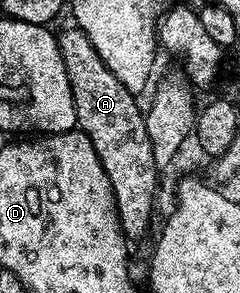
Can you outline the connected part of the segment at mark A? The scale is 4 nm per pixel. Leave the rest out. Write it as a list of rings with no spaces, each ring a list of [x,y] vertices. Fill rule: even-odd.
[[[69,26],[64,33],[59,33],[60,53],[62,62],[66,66],[66,74],[70,78],[70,90],[74,94],[74,110],[79,131],[84,132],[94,142],[94,150],[110,178],[112,193],[116,198],[116,212],[120,215],[120,226],[124,229],[124,235],[129,241],[140,240],[152,228],[152,211],[156,208],[156,187],[160,184],[161,173],[154,162],[154,150],[151,146],[150,135],[147,133],[145,113],[140,110],[137,97],[98,58],[98,50],[90,46],[90,38],[81,28]]]

